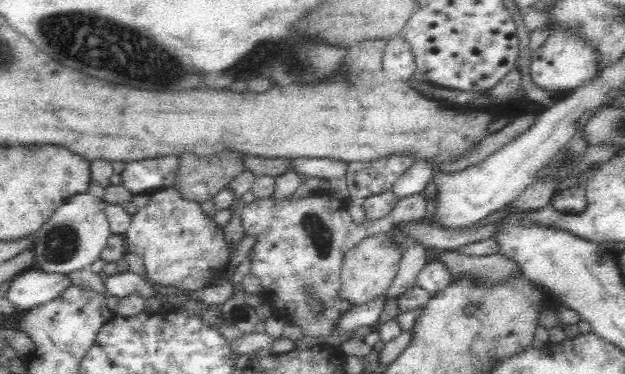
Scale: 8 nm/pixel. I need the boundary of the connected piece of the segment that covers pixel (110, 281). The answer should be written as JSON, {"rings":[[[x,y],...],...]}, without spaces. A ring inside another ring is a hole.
{"rings":[[[100,270],[98,275],[104,283],[106,295],[108,296],[118,297],[119,299],[133,293],[140,293],[140,296],[144,299],[150,298],[150,296],[156,296],[160,299],[162,296],[148,285],[148,281],[144,277],[140,277],[140,275],[130,270],[116,274],[106,274]]]}

